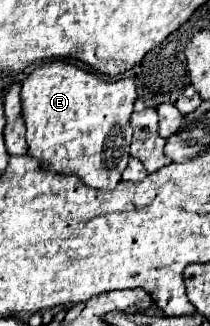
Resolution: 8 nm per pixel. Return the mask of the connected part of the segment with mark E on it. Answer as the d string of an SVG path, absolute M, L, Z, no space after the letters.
M48 61L40 65L22 81L22 113L28 129L26 131L28 155L36 157L52 171L80 175L80 179L84 179L88 187L114 189L130 157L130 141L132 141L130 115L136 97L138 93L132 77L124 77L110 83L102 81L102 77L96 73L88 73L64 61Z

